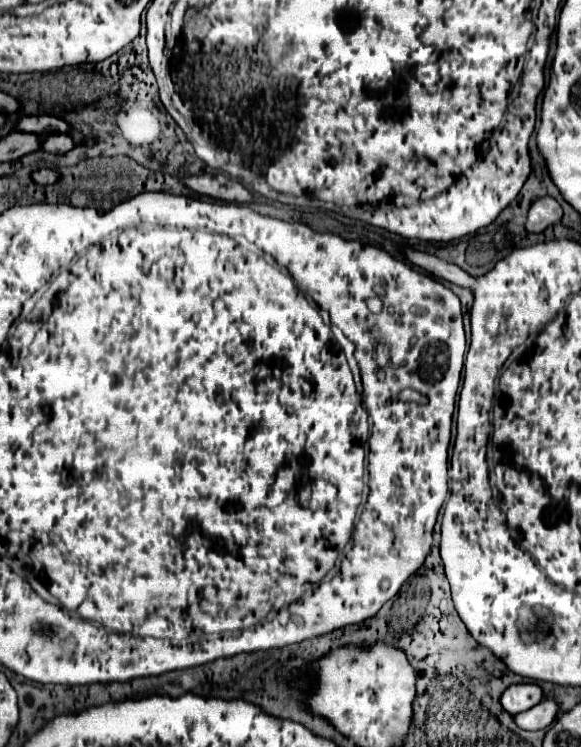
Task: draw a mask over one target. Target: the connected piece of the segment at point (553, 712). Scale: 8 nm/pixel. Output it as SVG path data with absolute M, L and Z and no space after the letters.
M545 699L539 705L531 707L529 711L523 711L523 713L515 715L515 723L521 729L527 729L527 731L539 731L539 729L549 727L557 715L559 715L557 701Z

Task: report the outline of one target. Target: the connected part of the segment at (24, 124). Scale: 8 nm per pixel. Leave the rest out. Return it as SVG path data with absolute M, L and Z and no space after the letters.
M35 115L35 117L23 117L17 123L17 129L25 133L35 133L39 137L47 137L55 133L69 133L69 123L53 115Z

